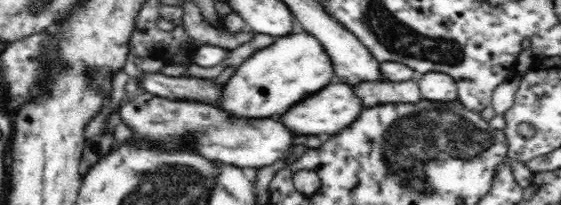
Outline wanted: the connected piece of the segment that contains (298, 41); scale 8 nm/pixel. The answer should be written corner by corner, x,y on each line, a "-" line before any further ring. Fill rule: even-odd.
298,29
277,37
271,45
256,51
236,67
232,78
222,85
222,96
216,107
240,118
275,118
333,81
336,82
334,68
322,43
309,32

